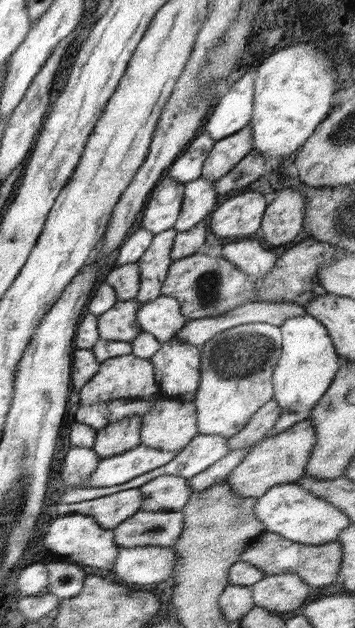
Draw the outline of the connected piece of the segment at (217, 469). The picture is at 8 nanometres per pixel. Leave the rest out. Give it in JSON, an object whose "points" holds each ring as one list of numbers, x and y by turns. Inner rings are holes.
{"points":[[243,448,238,450,230,450,230,452,217,463,209,466,204,471,201,471,199,474,188,478,189,486,191,490,195,492,201,492,214,484,219,482,225,482,229,473,239,464,241,460,247,456,251,448]]}

